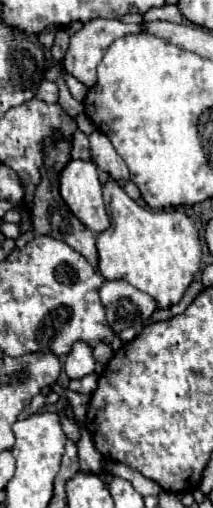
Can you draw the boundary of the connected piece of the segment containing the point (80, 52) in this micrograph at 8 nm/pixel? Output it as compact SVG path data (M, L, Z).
M96 18L84 24L82 30L72 34L70 48L62 62L64 70L76 80L80 80L84 86L92 88L96 82L96 66L100 62L100 52L104 52L116 38L140 32L140 24L126 24L118 18Z

